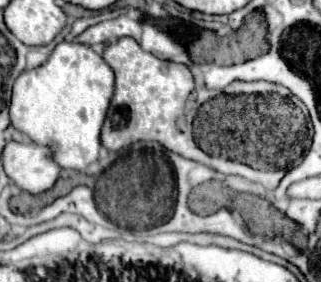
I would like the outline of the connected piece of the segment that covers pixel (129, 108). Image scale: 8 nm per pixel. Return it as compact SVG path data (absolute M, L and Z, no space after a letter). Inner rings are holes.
M119 38L109 44L103 58L115 72L115 96L101 128L101 144L109 152L117 152L135 140L155 140L163 144L163 148L215 170L215 156L197 148L191 136L191 120L201 106L203 92L205 98L211 98L213 92L197 90L187 66L159 60L157 56L141 50L133 38Z

